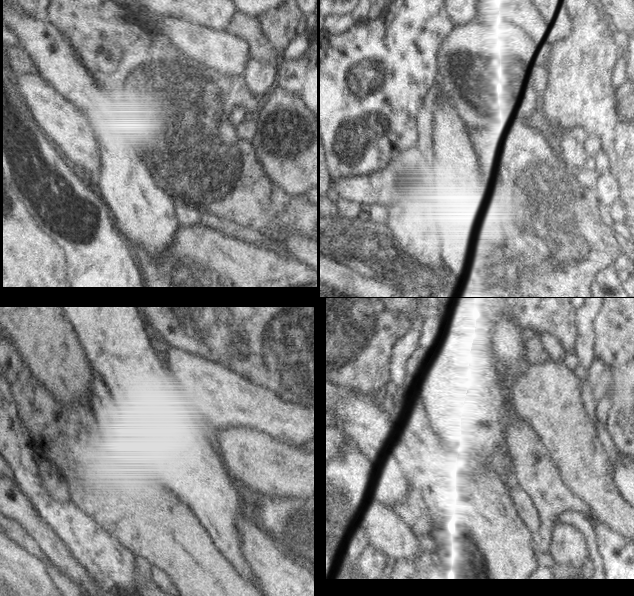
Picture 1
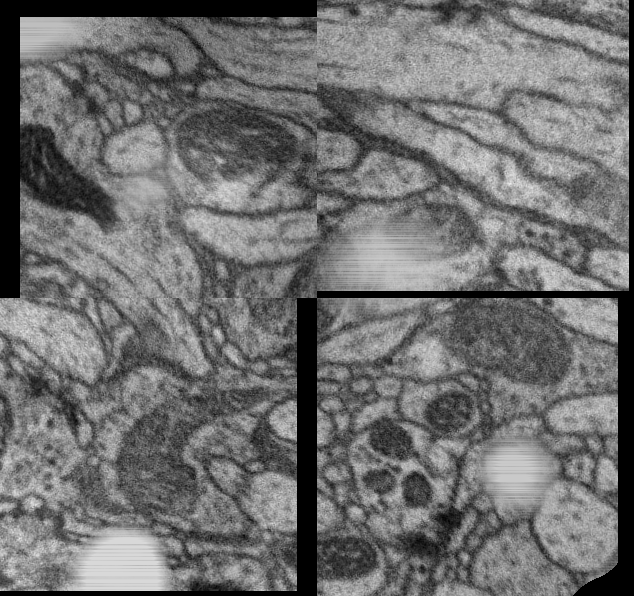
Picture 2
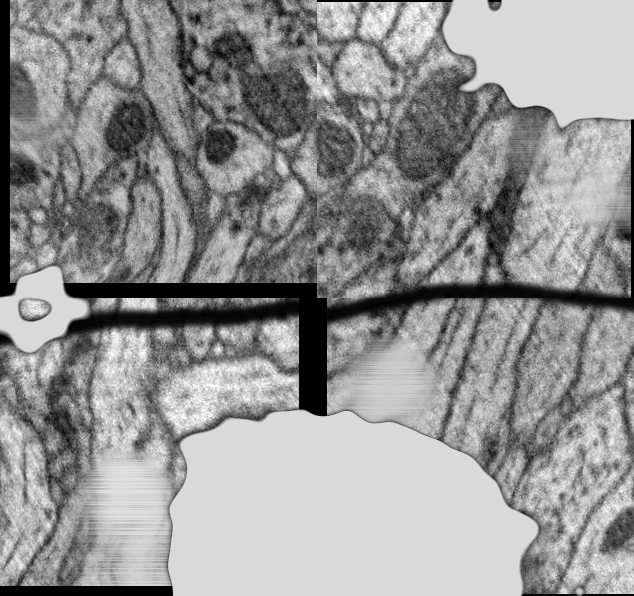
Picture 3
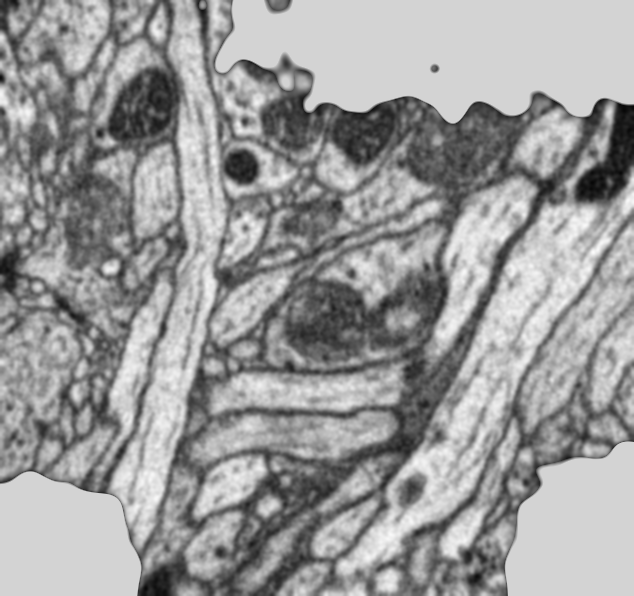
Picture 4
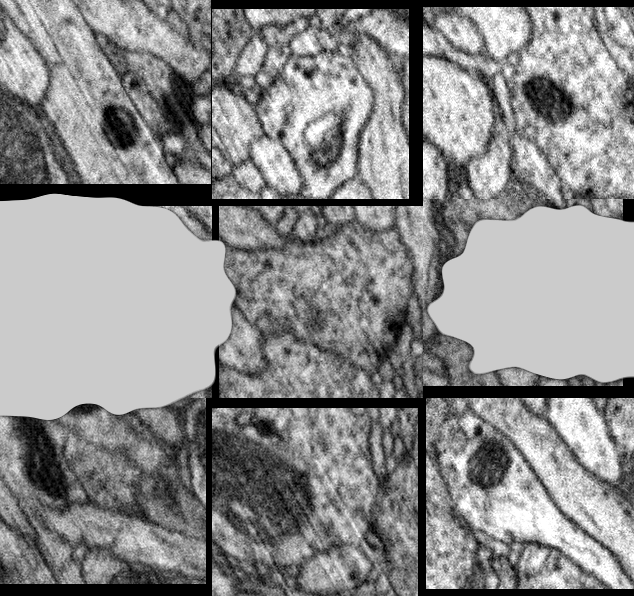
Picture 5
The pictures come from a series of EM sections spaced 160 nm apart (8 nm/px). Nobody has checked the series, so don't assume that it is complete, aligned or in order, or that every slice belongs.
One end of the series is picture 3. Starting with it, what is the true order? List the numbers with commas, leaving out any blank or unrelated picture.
3, 4, 1, 2, 5

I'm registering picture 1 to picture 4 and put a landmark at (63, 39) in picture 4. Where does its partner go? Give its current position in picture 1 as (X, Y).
(575, 18)

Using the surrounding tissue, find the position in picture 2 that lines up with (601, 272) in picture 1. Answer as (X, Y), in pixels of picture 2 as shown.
(91, 486)

